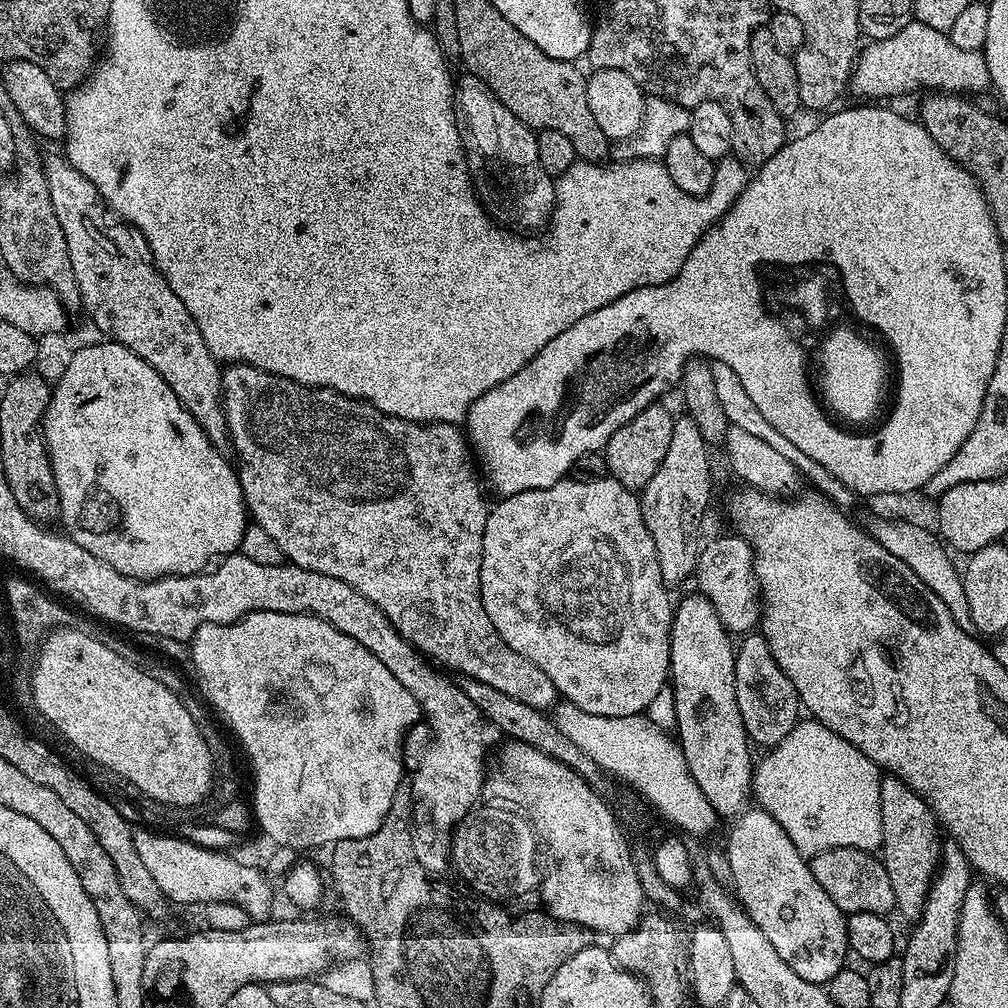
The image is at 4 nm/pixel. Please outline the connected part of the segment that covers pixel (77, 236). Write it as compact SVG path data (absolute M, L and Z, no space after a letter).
M63 155L48 156L42 160L44 177L50 190L50 202L54 202L54 223L59 232L66 234L66 250L70 250L70 266L74 266L74 278L78 282L80 303L88 311L92 324L101 332L101 337L130 349L142 362L154 366L158 374L174 390L178 402L198 422L208 435L213 448L227 453L230 448L228 423L222 399L222 364L206 346L190 310L182 306L182 298L170 290L166 278L152 260L146 238L136 231L127 220L121 220L108 203L98 194L94 182L74 170L74 166Z

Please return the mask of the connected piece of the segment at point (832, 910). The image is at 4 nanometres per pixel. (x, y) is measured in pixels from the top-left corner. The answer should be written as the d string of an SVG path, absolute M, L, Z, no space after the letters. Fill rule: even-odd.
M693 594L675 605L672 614L672 649L670 650L670 685L674 694L674 707L677 720L675 735L684 760L688 763L694 782L706 794L706 798L716 811L717 817L732 820L728 824L727 860L730 871L734 874L732 888L740 905L762 934L766 934L770 946L778 950L782 962L798 974L798 978L806 978L806 982L827 985L834 974L838 974L846 966L844 959L849 959L848 922L845 913L830 902L830 894L818 886L818 878L814 878L812 865L790 842L786 830L759 806L748 808L748 800L753 799L752 773L754 771L753 749L746 730L742 726L742 714L738 714L738 698L734 690L736 677L736 653L734 640L724 623L718 618L714 606L705 596Z

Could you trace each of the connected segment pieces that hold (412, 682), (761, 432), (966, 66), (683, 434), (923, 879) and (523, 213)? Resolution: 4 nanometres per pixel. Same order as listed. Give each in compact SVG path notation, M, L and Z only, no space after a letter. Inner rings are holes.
M392 660L392 664L386 665L386 670L390 670L390 674L394 674L394 678L410 690L410 694L414 694L420 703L423 719L426 724L428 720L432 727L432 745L425 750L420 765L415 769L418 790L416 850L420 860L431 868L431 874L443 875L450 868L451 835L460 819L477 807L479 800L476 799L481 799L486 779L484 759L488 751L490 756L501 743L502 733L482 714L482 710L471 706L459 708L456 704L448 708L448 700L464 700L464 691L451 675L445 674L435 663L426 660L422 664L396 664L396 660Z
M713 363L712 373L714 374L714 386L718 389L718 402L722 402L722 410L726 410L726 418L731 427L746 430L746 434L754 434L756 437L762 438L762 442L770 442L770 446L774 446L774 450L778 450L778 454L790 458L792 465L800 471L801 477L807 483L809 480L812 483L809 485L815 491L819 492L821 496L827 496L837 508L848 510L852 503L857 503L858 497L854 490L842 486L842 482L838 482L838 478L834 478L834 474L830 474L830 470L826 470L826 466L814 462L814 458L810 458L810 454L802 454L802 450L798 450L798 446L794 446L794 442L782 438L782 434L778 434L778 430L774 430L774 426L770 426L770 422L766 422L766 418L762 418L758 406L754 406L754 402L750 402L750 394L746 394L746 389L742 387L738 374L734 374L734 370L730 370L730 366Z
M913 18L909 24L902 26L894 38L873 40L865 43L856 58L856 66L852 69L850 92L856 96L868 96L869 101L880 102L883 96L892 96L895 92L916 92L919 88L935 90L940 94L972 94L968 92L989 91L992 79L986 66L983 51L962 50L950 42L947 32L934 30L934 26L926 26L922 21Z
M687 414L674 419L674 434L670 434L670 450L658 466L658 474L639 493L642 518L650 538L654 538L654 550L658 554L658 566L665 584L675 586L691 577L696 571L696 559L700 557L702 539L700 527L704 524L704 511L712 496L712 464L708 461L710 445L702 438L702 430Z
M891 774L885 775L880 781L880 809L884 839L882 859L886 874L890 874L890 886L894 886L895 911L901 912L909 922L915 922L920 919L926 906L928 891L940 867L942 839L938 821L928 802L906 786L906 782Z
M464 74L454 84L454 103L456 106L456 125L460 135L460 144L464 148L464 158L468 162L469 173L474 177L474 187L479 199L485 205L494 207L500 211L504 220L513 224L511 227L532 228L528 230L540 230L549 223L552 218L552 210L556 207L556 185L554 178L542 170L542 162L538 162L538 142L536 132L527 128L486 86L486 82L479 80L477 76Z

